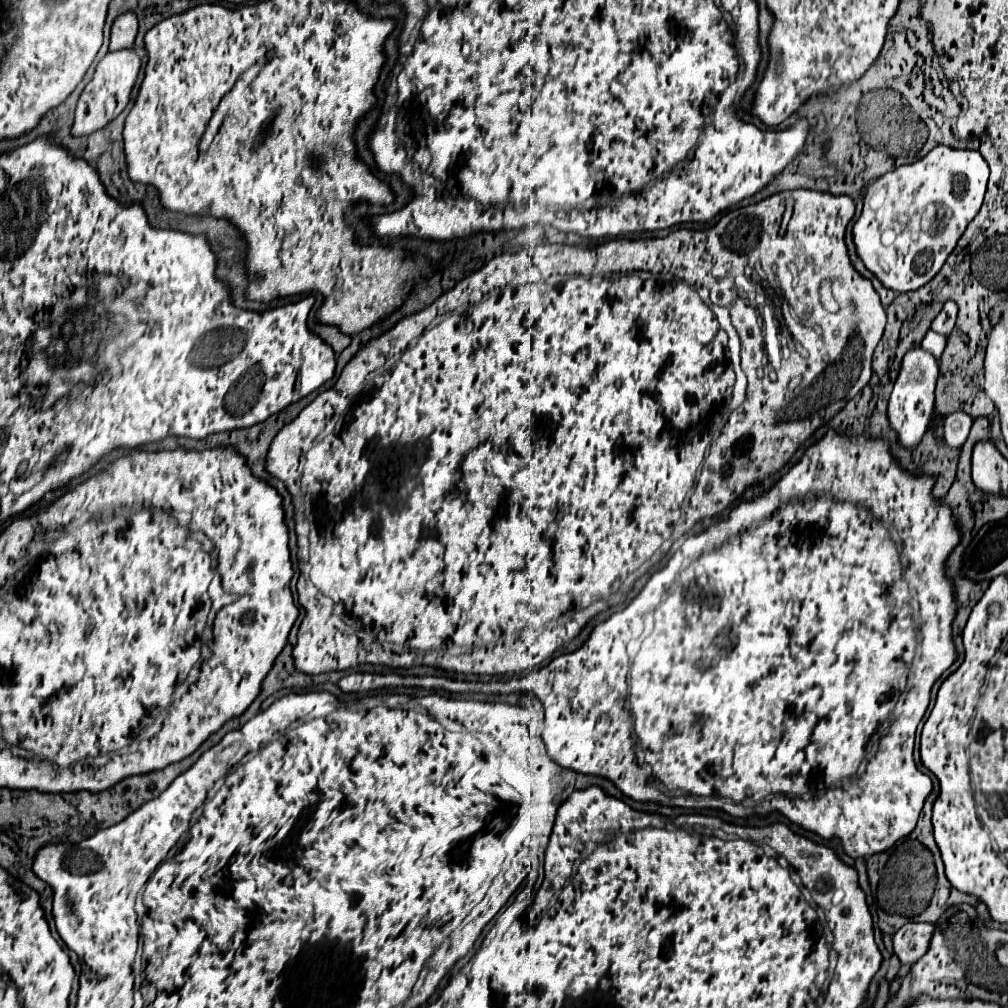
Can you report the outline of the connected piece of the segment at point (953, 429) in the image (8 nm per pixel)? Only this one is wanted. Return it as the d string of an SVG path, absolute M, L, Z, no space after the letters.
M964 411L950 414L944 420L945 442L950 447L961 448L970 432L973 419Z

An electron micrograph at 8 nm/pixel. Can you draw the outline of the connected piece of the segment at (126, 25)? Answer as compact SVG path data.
M120 15L120 19L114 21L112 31L110 31L110 45L108 51L120 51L120 49L130 49L134 45L134 37L138 31L136 15Z

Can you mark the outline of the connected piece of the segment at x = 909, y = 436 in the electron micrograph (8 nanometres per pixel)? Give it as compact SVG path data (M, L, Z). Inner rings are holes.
M912 349L902 359L902 367L890 395L888 417L890 417L890 425L896 429L898 439L904 447L916 447L930 425L936 379L938 379L938 361L924 349Z

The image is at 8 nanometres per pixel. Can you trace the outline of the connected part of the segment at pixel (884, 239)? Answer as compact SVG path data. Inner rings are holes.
M946 145L934 147L924 159L916 163L902 165L878 177L874 183L866 187L862 213L852 227L852 241L864 267L874 277L878 277L886 289L898 295L916 291L922 285L926 285L942 269L948 255L954 251L958 239L962 237L964 229L980 211L986 193L986 183L988 183L988 163L978 151L952 149Z

